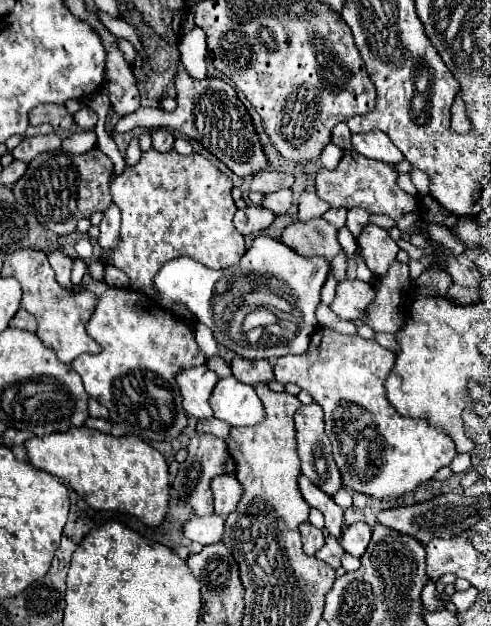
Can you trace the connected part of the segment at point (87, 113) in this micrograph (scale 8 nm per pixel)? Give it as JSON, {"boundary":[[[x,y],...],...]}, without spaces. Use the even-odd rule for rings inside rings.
{"boundary":[[[82,106],[82,108],[74,114],[74,122],[76,122],[82,130],[94,130],[94,126],[96,126],[96,122],[98,122],[98,116],[96,116],[96,112],[94,112],[92,108]]]}

